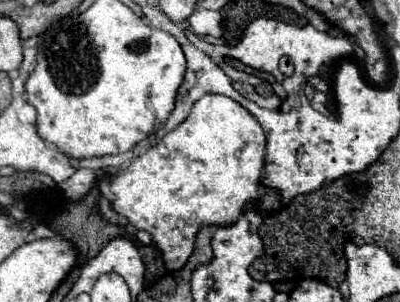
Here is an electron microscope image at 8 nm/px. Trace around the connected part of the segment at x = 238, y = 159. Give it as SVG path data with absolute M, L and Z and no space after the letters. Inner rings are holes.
M226 95L200 97L186 121L174 131L166 133L152 149L142 153L124 175L114 177L112 193L116 195L112 207L116 213L128 217L136 229L144 229L154 237L156 247L162 251L168 271L178 271L192 255L196 235L202 227L230 227L244 213L248 203L254 203L260 213L272 213L282 207L278 189L262 183L266 155L266 135L260 123L234 99Z

